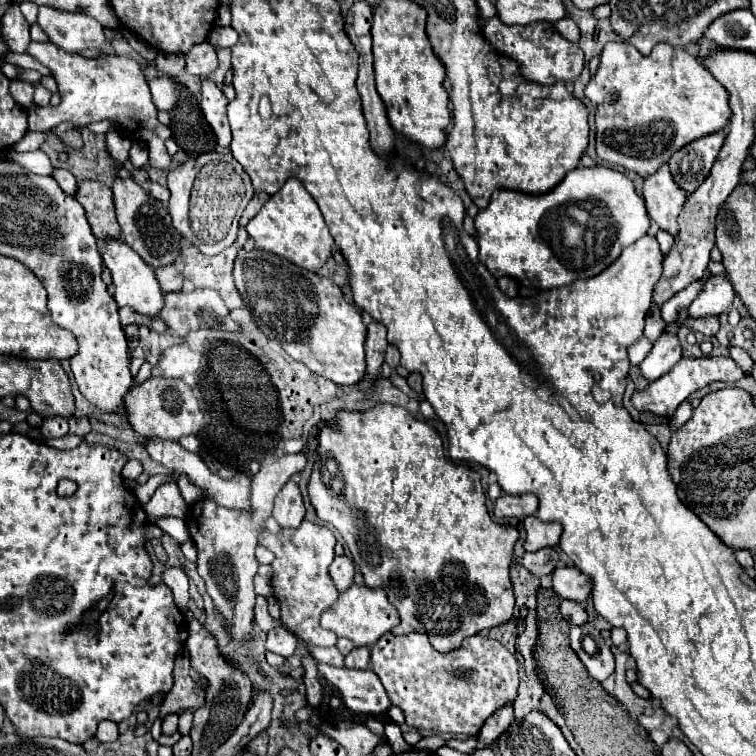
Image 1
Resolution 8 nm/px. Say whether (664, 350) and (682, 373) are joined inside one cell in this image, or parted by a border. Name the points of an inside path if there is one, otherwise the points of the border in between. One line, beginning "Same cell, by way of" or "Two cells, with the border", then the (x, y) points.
Two cells, with the border (649, 383), (653, 383), (657, 378), (670, 372), (675, 367), (675, 364), (681, 360), (684, 353)

